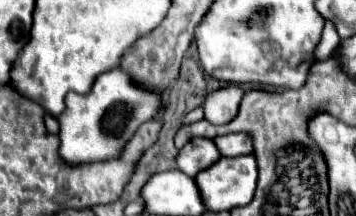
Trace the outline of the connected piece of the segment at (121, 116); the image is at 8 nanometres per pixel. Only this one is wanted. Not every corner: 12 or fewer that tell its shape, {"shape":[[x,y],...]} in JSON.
{"shape":[[121,68],[67,96],[59,154],[71,164],[117,156],[159,114]]}

